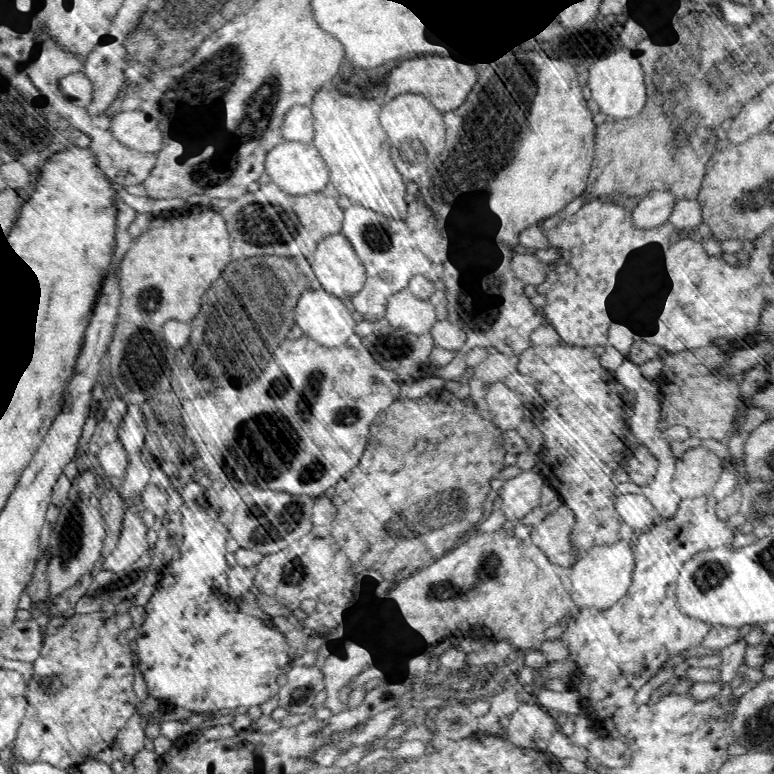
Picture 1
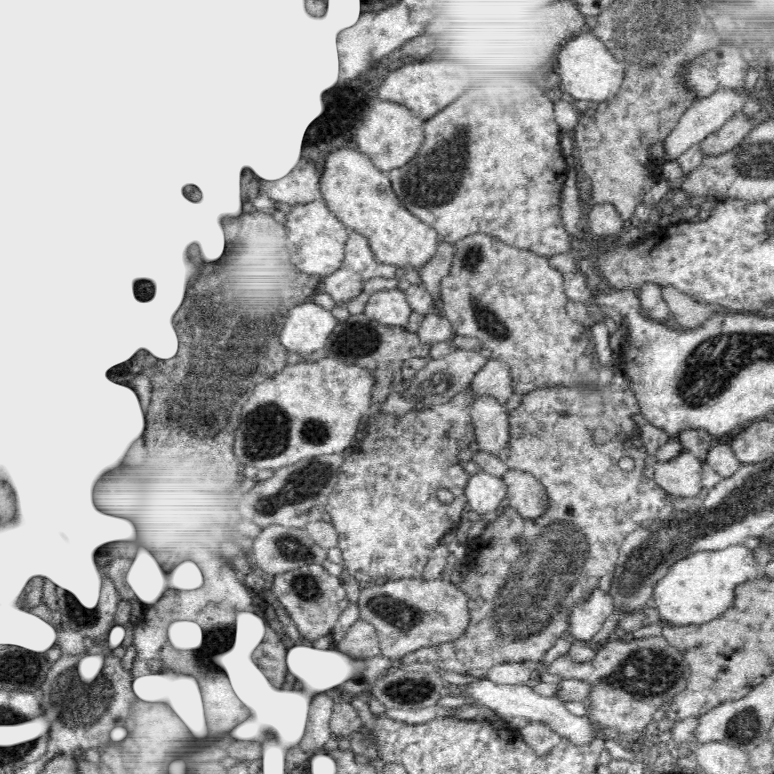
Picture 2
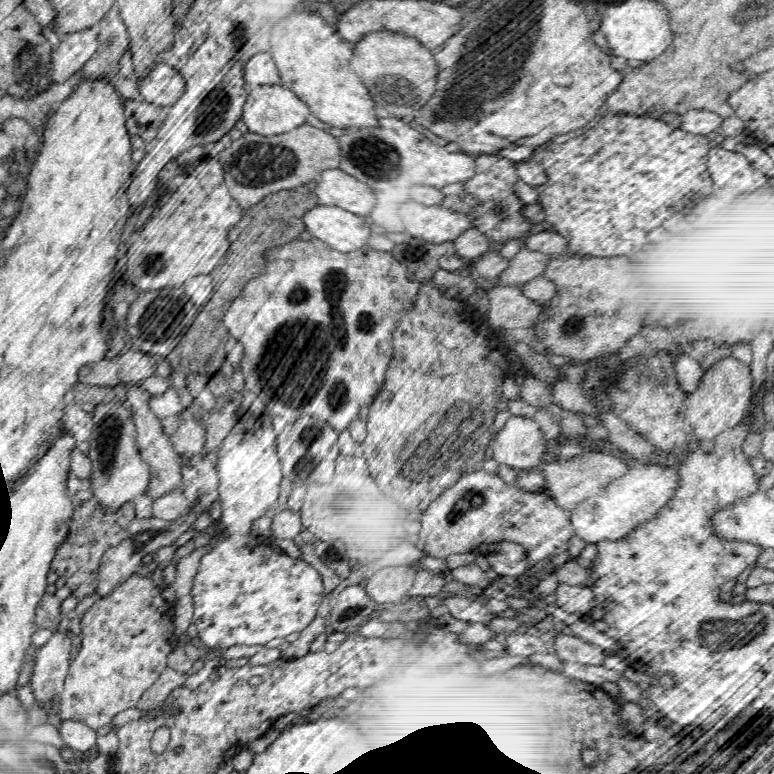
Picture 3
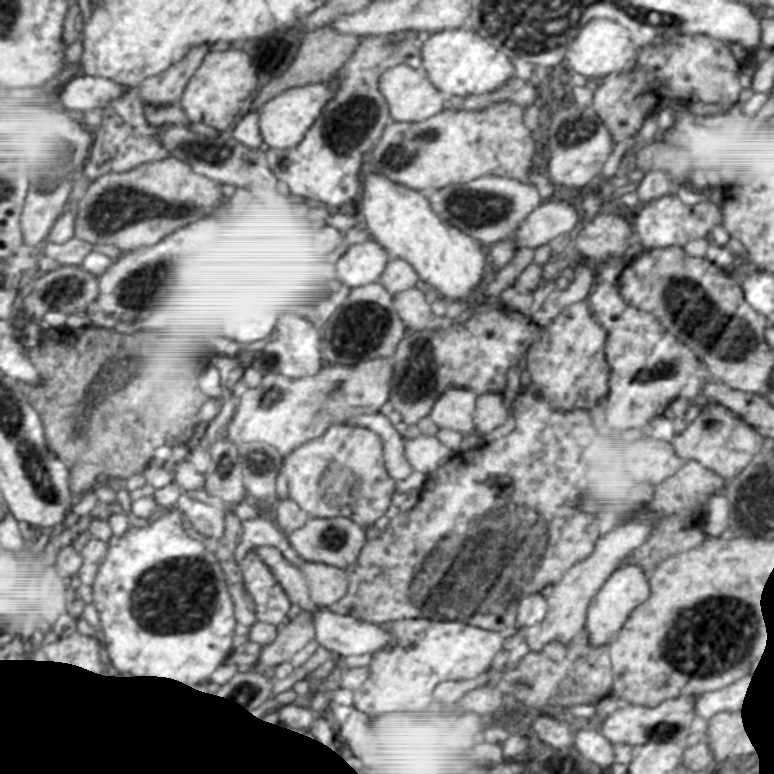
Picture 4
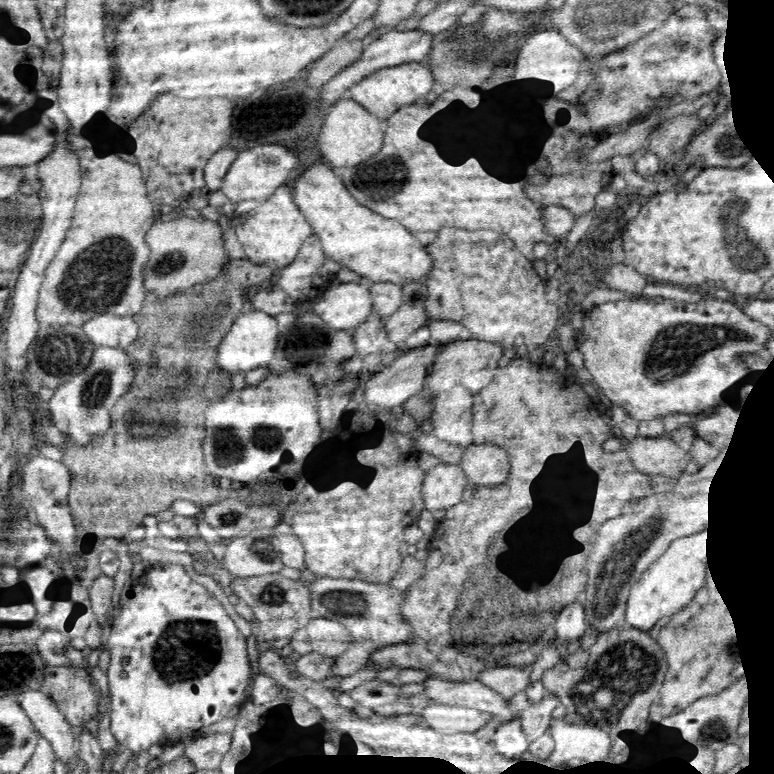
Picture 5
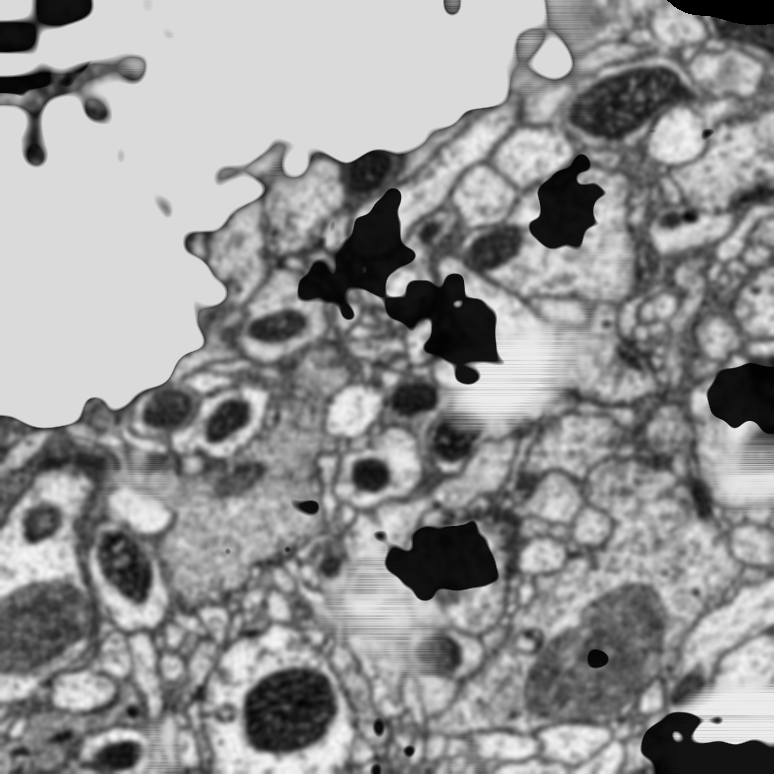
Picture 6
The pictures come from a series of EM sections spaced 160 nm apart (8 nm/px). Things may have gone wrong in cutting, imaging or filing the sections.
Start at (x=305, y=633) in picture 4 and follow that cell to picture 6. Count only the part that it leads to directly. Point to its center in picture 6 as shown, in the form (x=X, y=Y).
(x=610, y=623)

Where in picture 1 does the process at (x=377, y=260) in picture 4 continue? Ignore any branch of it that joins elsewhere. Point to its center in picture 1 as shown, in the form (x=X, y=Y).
(x=406, y=312)

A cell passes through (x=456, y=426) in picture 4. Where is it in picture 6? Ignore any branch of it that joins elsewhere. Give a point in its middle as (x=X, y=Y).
(x=556, y=498)

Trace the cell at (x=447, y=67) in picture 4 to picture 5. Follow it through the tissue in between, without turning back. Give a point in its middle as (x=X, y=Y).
(x=381, y=93)

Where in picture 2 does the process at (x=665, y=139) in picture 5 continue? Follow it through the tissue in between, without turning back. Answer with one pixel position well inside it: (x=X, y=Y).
(x=727, y=138)

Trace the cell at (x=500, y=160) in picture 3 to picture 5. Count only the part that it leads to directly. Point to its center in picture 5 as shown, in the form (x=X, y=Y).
(x=481, y=277)

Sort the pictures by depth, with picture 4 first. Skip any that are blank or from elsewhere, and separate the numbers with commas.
4, 6, 5, 2, 1, 3

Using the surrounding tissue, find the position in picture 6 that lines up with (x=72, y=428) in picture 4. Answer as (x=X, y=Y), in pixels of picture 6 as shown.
(x=182, y=554)

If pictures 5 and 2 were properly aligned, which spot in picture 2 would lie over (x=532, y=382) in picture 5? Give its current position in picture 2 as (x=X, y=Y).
(x=566, y=408)

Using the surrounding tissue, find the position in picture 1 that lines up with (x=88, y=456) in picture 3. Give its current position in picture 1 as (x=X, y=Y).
(x=52, y=497)

